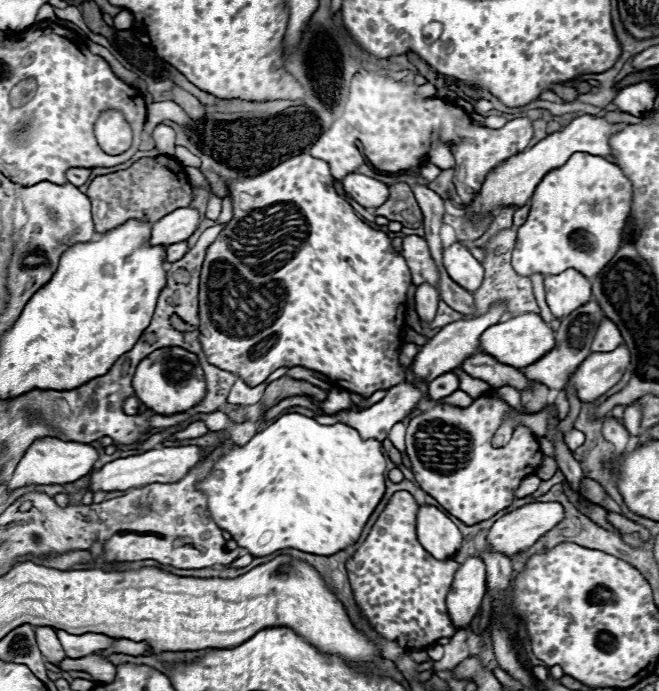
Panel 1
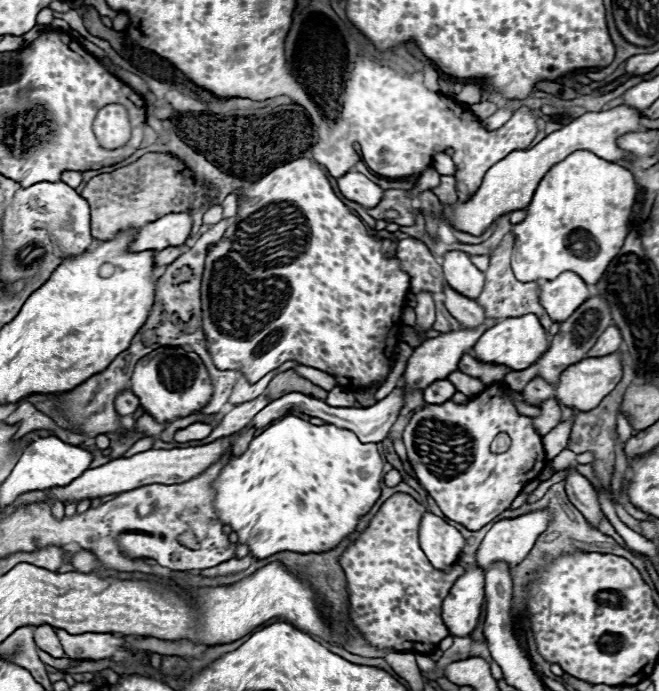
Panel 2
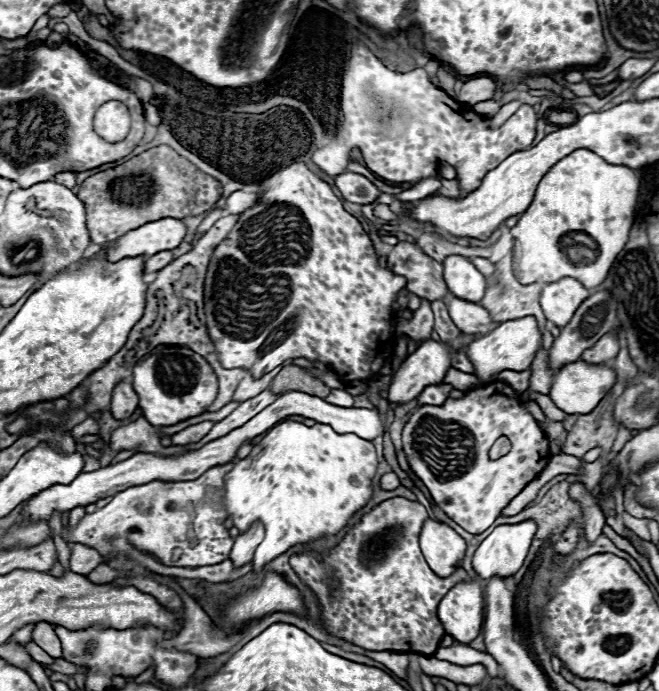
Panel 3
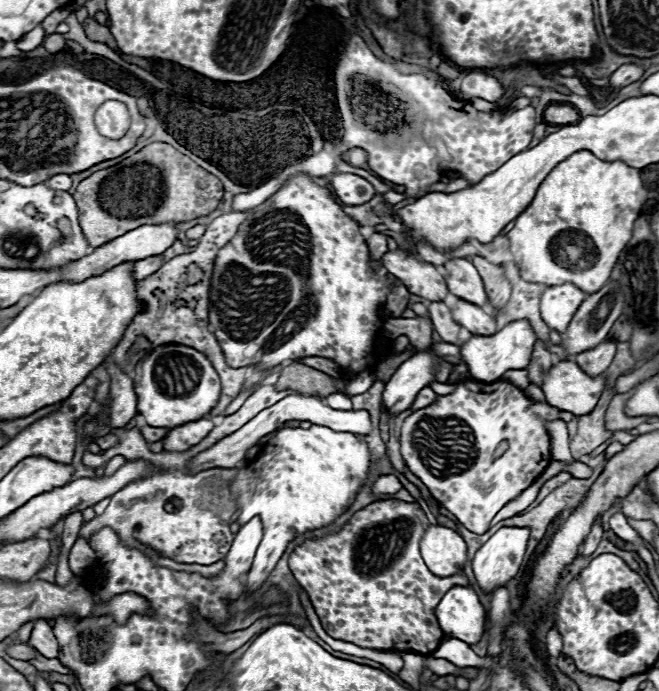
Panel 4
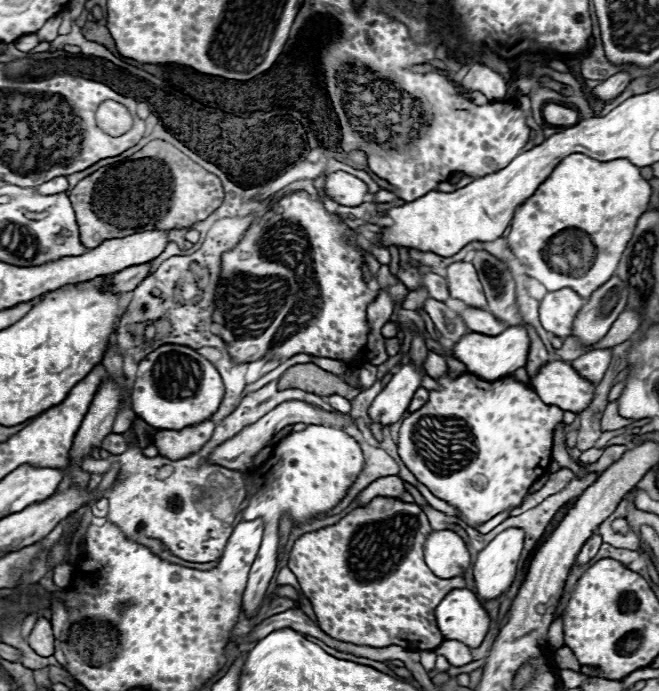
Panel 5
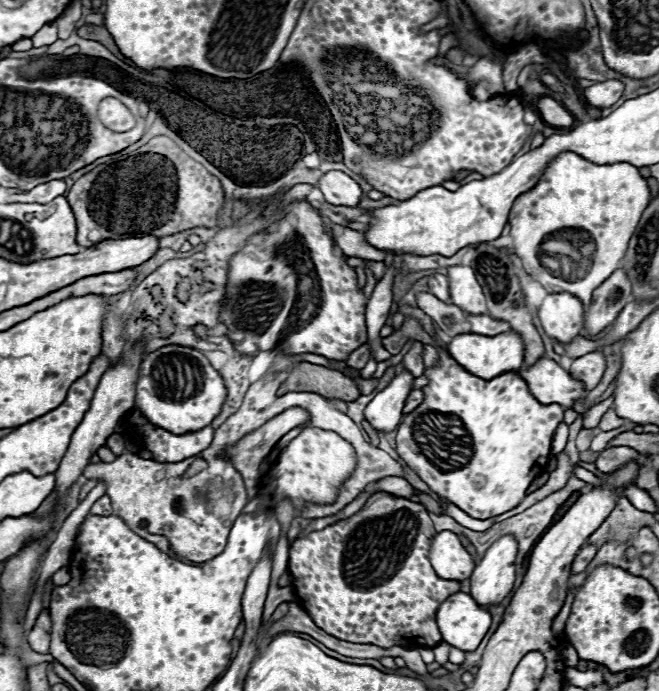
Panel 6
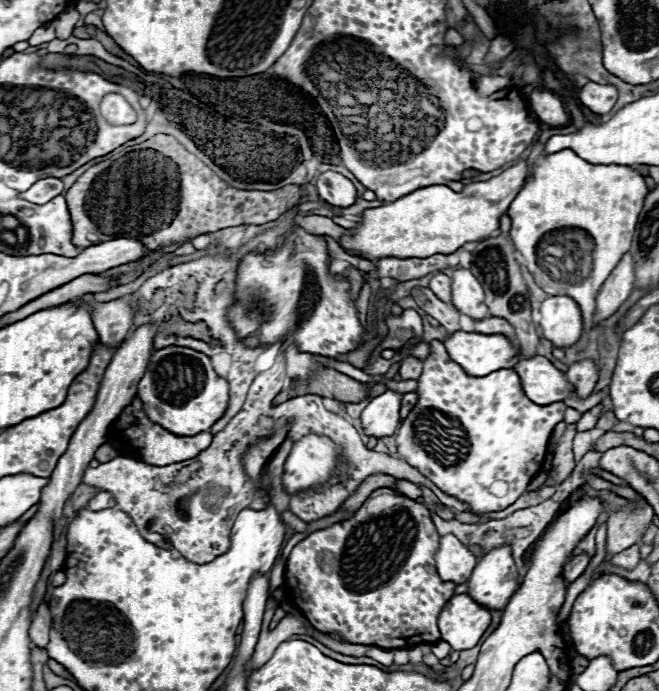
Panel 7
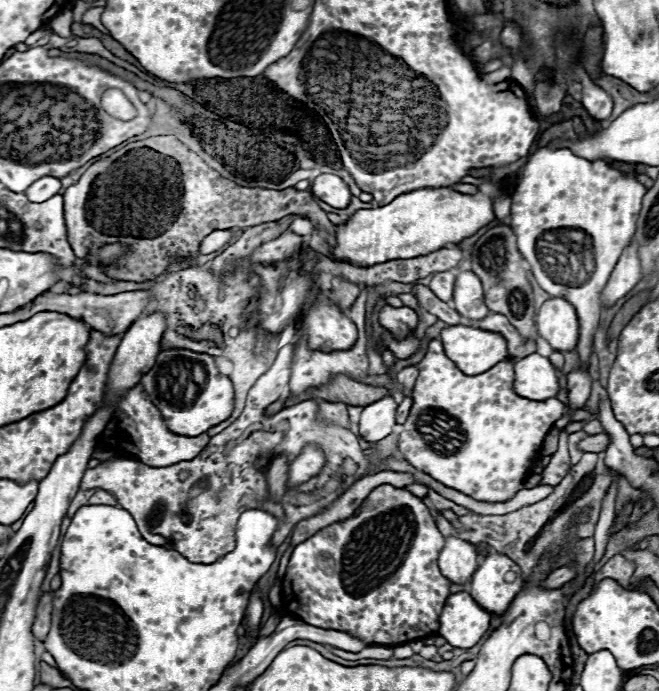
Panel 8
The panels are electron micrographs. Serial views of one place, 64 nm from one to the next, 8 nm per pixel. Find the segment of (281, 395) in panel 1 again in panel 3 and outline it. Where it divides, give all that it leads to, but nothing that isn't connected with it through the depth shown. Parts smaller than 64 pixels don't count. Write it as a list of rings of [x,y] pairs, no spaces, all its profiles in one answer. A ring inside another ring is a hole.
[[[286,366],[278,372],[278,376],[272,380],[270,390],[274,394],[284,394],[290,390],[302,390],[306,394],[318,394],[318,398],[326,398],[330,394],[330,388],[326,388],[320,380],[312,378],[304,368],[300,366]]]

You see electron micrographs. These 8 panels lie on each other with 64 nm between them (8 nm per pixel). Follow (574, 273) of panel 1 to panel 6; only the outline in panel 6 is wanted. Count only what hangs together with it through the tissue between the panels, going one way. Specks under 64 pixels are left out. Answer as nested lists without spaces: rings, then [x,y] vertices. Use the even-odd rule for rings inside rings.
[[[570,292],[548,294],[538,310],[544,332],[562,344],[580,334],[582,314],[584,304]]]

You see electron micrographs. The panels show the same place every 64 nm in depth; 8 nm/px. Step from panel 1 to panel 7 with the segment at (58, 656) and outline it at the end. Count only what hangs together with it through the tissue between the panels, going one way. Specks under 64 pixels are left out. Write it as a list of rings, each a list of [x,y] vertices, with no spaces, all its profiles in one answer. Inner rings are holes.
[[[40,604],[32,626],[30,626],[30,640],[34,646],[38,648],[46,648],[48,646],[48,632],[50,632],[50,624],[52,624],[52,616],[50,616],[50,608],[48,604]]]

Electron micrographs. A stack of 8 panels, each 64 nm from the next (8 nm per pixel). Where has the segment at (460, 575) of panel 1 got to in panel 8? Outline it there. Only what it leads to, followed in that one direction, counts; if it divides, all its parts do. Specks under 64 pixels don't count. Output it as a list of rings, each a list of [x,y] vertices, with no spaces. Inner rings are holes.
[[[468,592],[452,594],[440,612],[438,634],[452,648],[472,648],[490,626],[490,612],[472,600]]]

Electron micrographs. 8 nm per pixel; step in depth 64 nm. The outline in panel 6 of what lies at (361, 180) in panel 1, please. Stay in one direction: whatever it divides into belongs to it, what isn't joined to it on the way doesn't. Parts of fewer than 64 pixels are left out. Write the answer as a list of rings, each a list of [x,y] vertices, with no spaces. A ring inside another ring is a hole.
[[[330,170],[320,178],[318,188],[322,190],[326,202],[336,206],[358,206],[362,200],[360,184],[340,170]]]

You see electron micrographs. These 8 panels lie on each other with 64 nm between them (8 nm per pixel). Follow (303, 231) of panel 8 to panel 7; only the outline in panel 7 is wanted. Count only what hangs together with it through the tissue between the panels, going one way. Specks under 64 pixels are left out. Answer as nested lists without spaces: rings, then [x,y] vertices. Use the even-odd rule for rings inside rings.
[[[306,216],[306,218],[300,218],[298,224],[302,228],[306,228],[308,232],[312,234],[324,234],[324,236],[332,236],[338,244],[340,244],[340,238],[344,234],[348,234],[348,228],[342,228],[338,224],[334,224],[330,218],[326,216]]]

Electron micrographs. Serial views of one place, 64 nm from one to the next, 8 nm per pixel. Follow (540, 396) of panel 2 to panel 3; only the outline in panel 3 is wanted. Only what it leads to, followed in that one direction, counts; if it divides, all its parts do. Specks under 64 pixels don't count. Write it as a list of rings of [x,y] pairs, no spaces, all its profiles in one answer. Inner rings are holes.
[[[538,350],[530,370],[532,370],[532,376],[530,376],[528,390],[538,392],[538,394],[548,394],[552,386],[552,370],[548,368],[548,362],[546,362],[546,350]]]

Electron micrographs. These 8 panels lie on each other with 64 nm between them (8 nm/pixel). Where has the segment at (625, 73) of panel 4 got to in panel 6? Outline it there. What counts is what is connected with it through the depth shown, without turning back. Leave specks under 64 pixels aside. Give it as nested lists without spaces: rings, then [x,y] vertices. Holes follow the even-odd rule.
[[[606,80],[606,82],[598,82],[586,88],[584,96],[590,106],[608,108],[622,96],[622,92],[624,92],[624,84],[620,80]]]

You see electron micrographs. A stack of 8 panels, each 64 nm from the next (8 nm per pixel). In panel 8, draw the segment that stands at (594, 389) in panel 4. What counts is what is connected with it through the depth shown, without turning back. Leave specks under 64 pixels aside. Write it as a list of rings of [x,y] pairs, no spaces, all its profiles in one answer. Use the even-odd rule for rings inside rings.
[[[530,354],[518,360],[514,364],[514,372],[514,390],[524,398],[544,402],[548,398],[556,398],[560,392],[558,370],[540,354]]]

